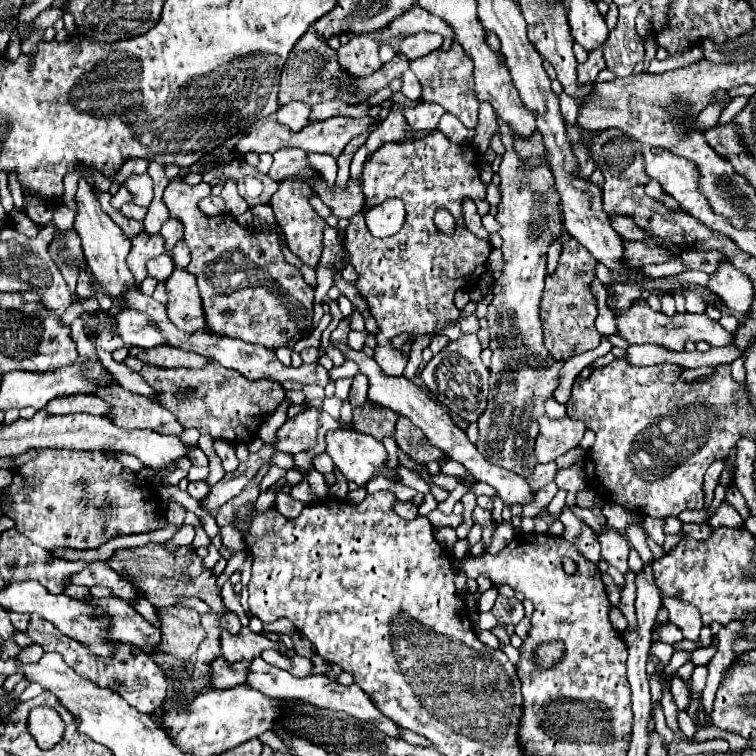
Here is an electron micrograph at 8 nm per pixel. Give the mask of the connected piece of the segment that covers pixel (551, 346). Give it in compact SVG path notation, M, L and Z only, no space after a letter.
M574 238L566 240L558 262L558 270L552 276L546 276L546 288L540 302L544 346L554 360L568 360L576 354L594 350L600 344L600 332L594 326L598 306L590 290L594 280L596 280L596 260L590 258L590 252L580 242L574 242Z

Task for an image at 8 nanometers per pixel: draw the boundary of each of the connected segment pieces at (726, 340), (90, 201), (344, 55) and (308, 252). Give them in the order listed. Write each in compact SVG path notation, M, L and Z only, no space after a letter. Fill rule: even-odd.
M646 300L636 302L630 310L614 310L616 314L616 324L620 328L620 336L624 340L628 340L630 344L662 344L668 350L676 350L682 352L684 350L684 342L690 338L692 342L708 342L710 346L730 346L734 344L734 332L726 332L720 322L710 320L706 314L676 314L672 318L668 318L666 314L654 312Z
M82 178L78 184L78 192L76 192L76 202L78 202L78 216L74 222L74 230L78 232L80 240L82 240L82 248L84 248L84 256L86 256L86 264L92 272L92 276L96 278L96 282L102 286L104 294L108 294L114 300L124 302L124 294L130 288L136 288L138 284L134 282L134 276L130 274L130 268L126 266L126 256L130 252L130 238L120 230L118 224L114 224L114 220L110 216L106 216L100 208L98 196L94 194L94 190L86 184L86 180Z
M354 36L348 44L338 48L340 66L354 78L364 78L382 66L378 56L380 44L370 36Z
M282 180L278 184L278 190L274 192L272 200L270 200L270 206L274 210L274 218L276 222L280 224L286 240L288 240L288 246L290 250L308 266L316 266L318 264L318 258L320 258L320 252L322 252L322 230L326 226L326 222L314 212L314 208L308 204L308 198L312 196L312 188L302 182L302 180Z

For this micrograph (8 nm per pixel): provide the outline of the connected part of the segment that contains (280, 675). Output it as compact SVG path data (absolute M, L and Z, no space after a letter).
M256 658L252 660L250 664L250 670L248 670L248 686L260 690L262 694L266 696L274 696L274 698L288 698L288 700L304 700L304 702L310 702L314 706L320 706L320 708L328 708L328 710L342 710L346 712L348 716L352 718L358 718L358 720L364 720L372 726L376 726L378 730L390 734L390 738L400 738L400 730L394 722L390 722L384 714L380 714L380 710L372 704L370 698L366 698L366 694L362 690L358 690L356 684L350 684L350 686L342 686L342 684L336 684L334 680L330 680L328 676L324 674L318 674L318 676L306 676L306 678L294 678L292 674L280 670L280 668L274 668L270 664L266 664L262 658Z

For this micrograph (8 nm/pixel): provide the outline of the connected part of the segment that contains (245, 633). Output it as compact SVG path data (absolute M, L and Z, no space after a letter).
M242 628L238 636L232 636L230 632L222 634L222 654L224 658L232 662L242 662L242 660L252 660L262 654L266 648L274 648L280 654L286 654L286 646L282 642L272 642L262 634L254 634L250 628Z

